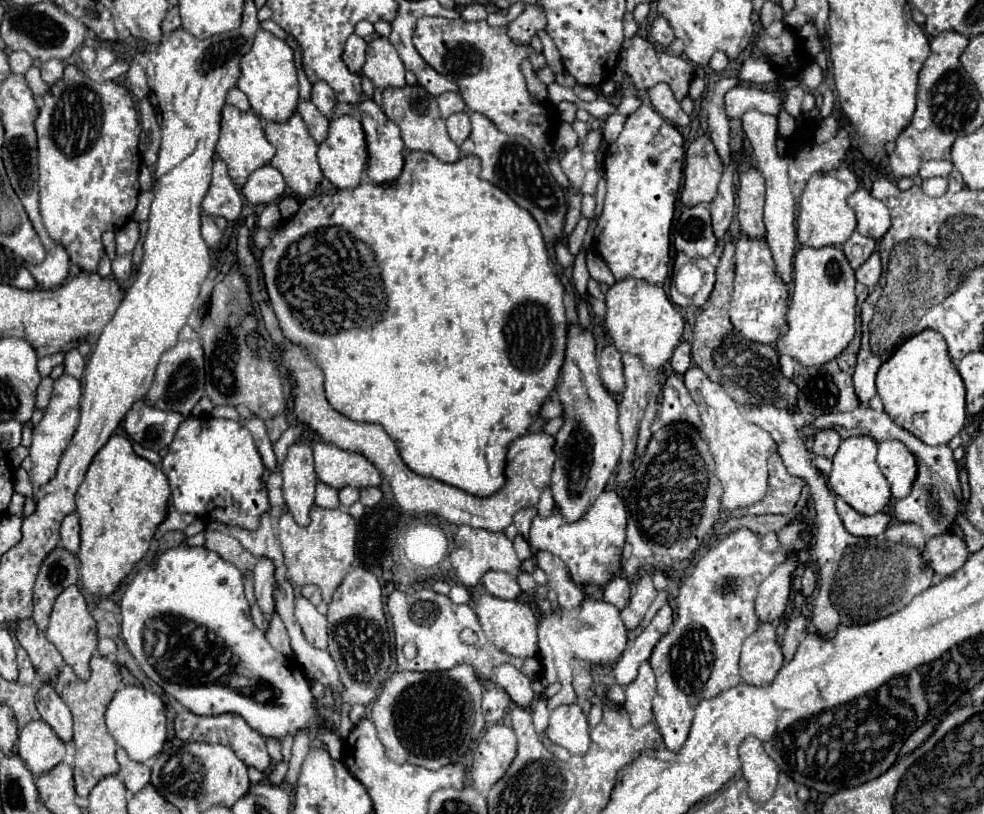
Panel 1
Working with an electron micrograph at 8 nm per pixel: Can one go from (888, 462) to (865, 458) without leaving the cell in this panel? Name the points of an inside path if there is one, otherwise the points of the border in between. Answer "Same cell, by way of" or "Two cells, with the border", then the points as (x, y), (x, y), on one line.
Two cells, with the border (878, 443), (876, 461), (883, 476), (885, 476), (889, 483), (892, 497)

